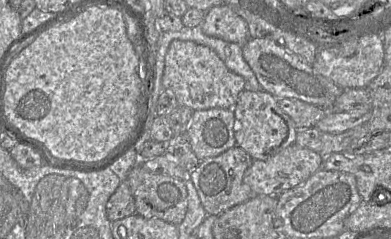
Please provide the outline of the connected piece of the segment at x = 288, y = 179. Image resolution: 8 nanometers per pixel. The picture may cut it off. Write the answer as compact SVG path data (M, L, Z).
M293 144L267 160L253 160L245 171L243 182L253 196L279 196L305 182L315 172L322 169L323 157L315 151Z

